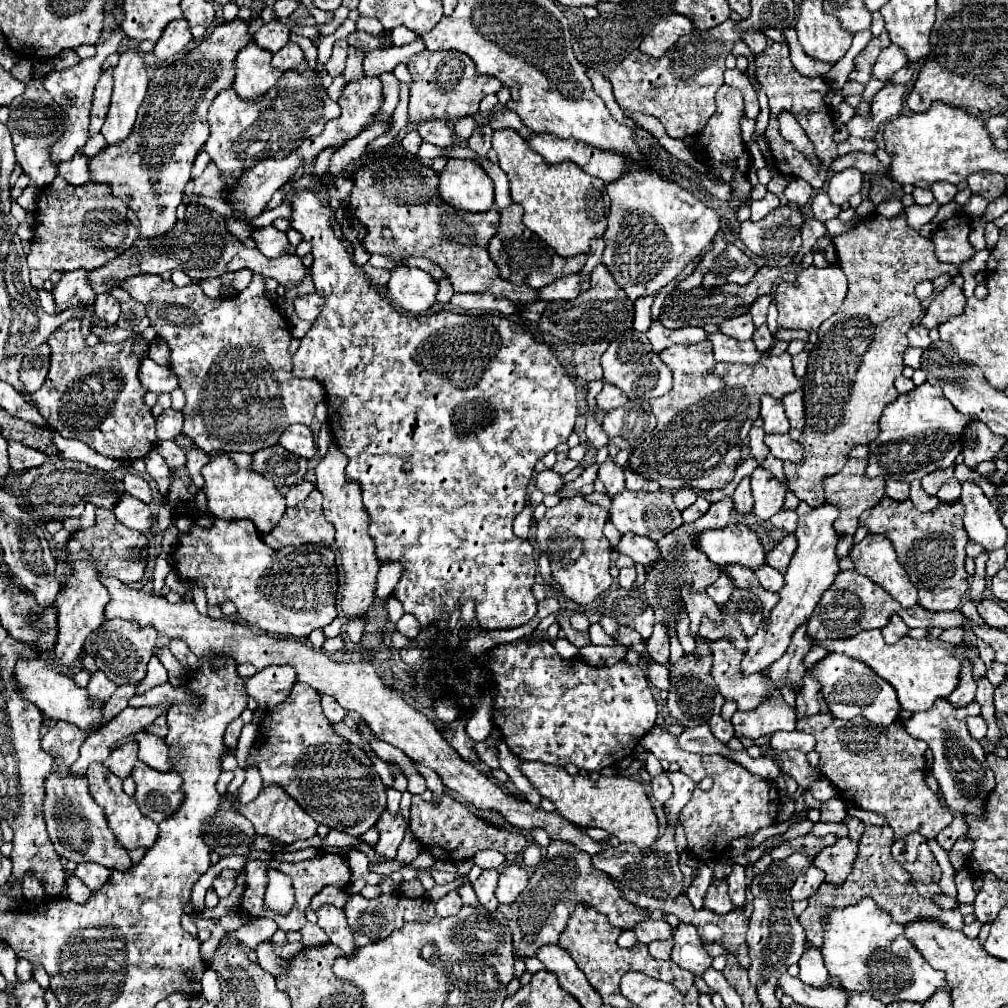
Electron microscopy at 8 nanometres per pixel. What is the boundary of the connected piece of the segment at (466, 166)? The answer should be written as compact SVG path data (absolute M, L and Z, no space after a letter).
M450 158L440 172L442 200L458 210L484 212L494 206L494 186L474 160Z

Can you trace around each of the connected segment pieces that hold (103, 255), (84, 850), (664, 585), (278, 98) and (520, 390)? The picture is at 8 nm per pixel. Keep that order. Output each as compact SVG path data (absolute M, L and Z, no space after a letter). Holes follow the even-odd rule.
M56 178L52 184L40 190L36 208L34 240L28 254L30 280L34 288L42 288L55 271L96 270L116 256L124 254L138 236L136 228L126 218L128 206L122 200L114 198L110 194L110 188L102 184L90 182L82 186L72 186L62 178Z
M54 760L54 772L50 772L50 778L46 778L44 806L48 834L60 858L74 862L98 862L112 870L130 870L132 860L122 846L114 844L114 834L110 834L106 826L102 808L94 804L92 796L88 794L86 778L74 778L74 774L70 774L70 770L58 760Z
M722 498L716 504L710 504L708 512L698 518L696 522L690 524L682 524L680 528L676 528L674 532L666 534L664 538L660 538L658 544L658 560L646 568L646 582L644 582L644 596L648 600L648 604L654 610L654 620L662 622L668 630L672 624L678 624L678 616L682 610L682 596L680 596L680 588L684 584L690 584L692 590L696 592L704 592L710 584L714 584L720 576L720 566L710 562L706 558L706 554L696 546L698 536L704 530L710 528L726 528L726 524L730 522L730 514L732 514L732 498Z
M288 70L282 74L274 90L268 90L254 100L236 98L232 88L222 90L208 110L210 138L204 144L204 150L222 174L236 176L262 158L286 158L300 146L302 138L320 134L322 126L328 120L338 118L338 114L340 106L328 98L318 76Z
M296 188L292 198L288 200L292 216L290 224L298 230L304 240L312 246L312 280L316 292L324 298L324 308L308 334L300 340L298 352L292 356L294 362L294 376L308 378L322 384L326 390L326 406L328 406L328 424L332 432L332 440L336 446L346 454L346 478L360 484L364 510L368 514L368 534L376 544L376 556L380 562L400 562L402 576L394 588L394 594L404 604L404 612L410 612L418 618L422 628L434 626L440 620L448 620L456 608L462 608L466 600L474 600L476 604L476 620L478 626L488 630L510 630L526 624L536 616L536 600L532 596L532 586L536 582L536 564L534 564L534 548L528 540L518 538L512 532L514 518L526 506L526 490L532 480L532 472L536 462L550 450L554 450L560 442L566 442L574 430L576 422L576 386L572 378L566 374L554 352L534 340L528 332L524 332L518 324L510 322L506 316L496 314L454 314L454 312L438 312L438 314L424 314L412 316L396 310L390 306L386 298L382 298L372 284L364 278L362 270L352 262L348 256L342 240L336 236L332 222L336 220L334 210L320 200L320 196L308 188ZM404 464L410 464L410 470L404 470Z

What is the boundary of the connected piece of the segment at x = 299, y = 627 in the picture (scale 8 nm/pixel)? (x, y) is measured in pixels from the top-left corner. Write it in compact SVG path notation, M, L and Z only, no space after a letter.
M186 514L190 518L190 530L188 534L180 532L178 534L178 542L174 546L174 552L172 552L172 558L170 558L170 566L172 570L178 574L178 578L186 584L202 584L204 586L204 592L206 592L206 600L208 600L208 606L222 606L224 602L232 600L240 612L240 616L250 624L254 626L256 630L260 632L268 632L268 634L280 634L280 636L292 636L292 638L306 638L312 630L316 628L324 628L326 624L330 624L334 618L336 618L336 590L338 590L338 576L336 576L336 554L330 546L322 546L322 544L302 544L302 546L286 546L286 548L280 548L280 550L274 550L270 546L266 546L262 542L262 538L258 536L256 528L252 522L246 522L246 520L218 520L218 518L212 518L212 526L210 528L204 528L204 526L198 526L196 522L196 516L192 518L190 514Z

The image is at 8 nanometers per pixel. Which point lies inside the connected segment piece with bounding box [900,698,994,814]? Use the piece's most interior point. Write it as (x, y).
(959, 765)

